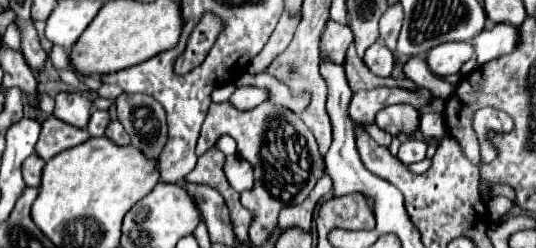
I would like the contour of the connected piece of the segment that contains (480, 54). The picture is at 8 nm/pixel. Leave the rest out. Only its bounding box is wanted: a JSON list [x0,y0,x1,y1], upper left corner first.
[472,23,520,65]

